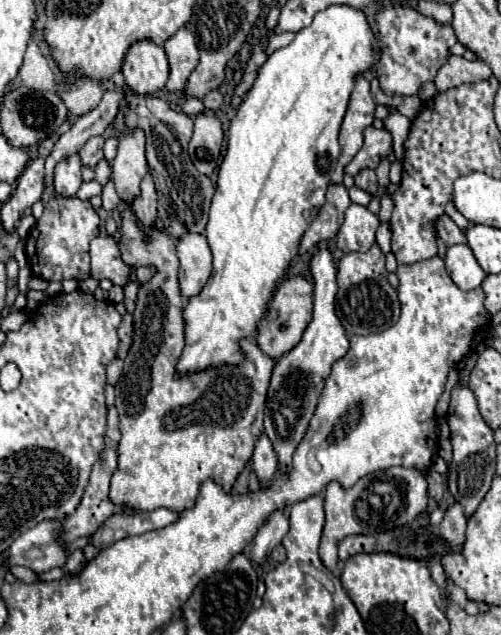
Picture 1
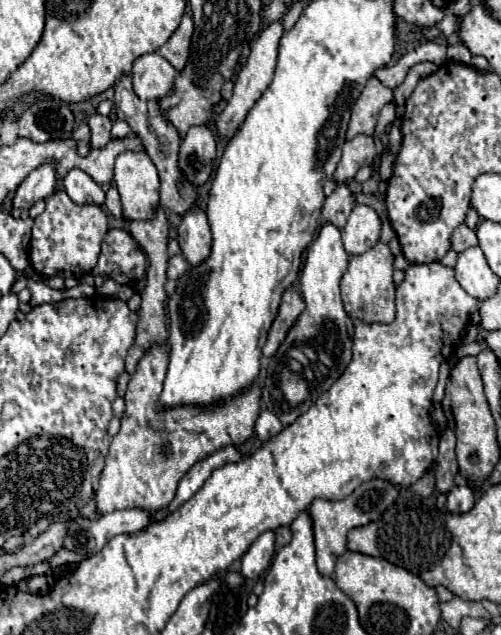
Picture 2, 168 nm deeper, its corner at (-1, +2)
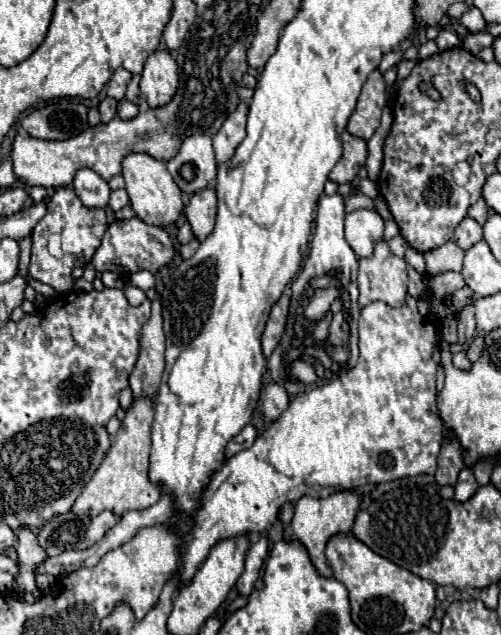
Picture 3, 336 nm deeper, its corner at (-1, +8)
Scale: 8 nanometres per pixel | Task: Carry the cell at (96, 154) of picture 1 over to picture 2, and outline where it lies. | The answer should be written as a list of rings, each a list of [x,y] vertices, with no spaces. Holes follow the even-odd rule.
[[[94,114],[90,116],[88,120],[88,126],[90,126],[90,144],[94,150],[100,150],[104,148],[112,138],[110,138],[110,128],[112,128],[112,122],[108,116],[100,116],[100,114]]]

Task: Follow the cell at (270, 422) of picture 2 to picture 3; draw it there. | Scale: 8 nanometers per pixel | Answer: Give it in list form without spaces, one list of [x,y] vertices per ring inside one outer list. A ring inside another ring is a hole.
[[[268,384],[264,388],[264,396],[262,396],[262,404],[264,404],[264,416],[268,420],[276,420],[286,408],[288,408],[290,396],[286,392],[286,388],[282,384]]]

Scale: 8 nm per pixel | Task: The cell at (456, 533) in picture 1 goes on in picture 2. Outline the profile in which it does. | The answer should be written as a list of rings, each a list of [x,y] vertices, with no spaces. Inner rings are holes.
[[[456,486],[448,492],[446,508],[450,514],[466,514],[468,510],[472,510],[474,502],[476,502],[476,496],[468,486]]]

